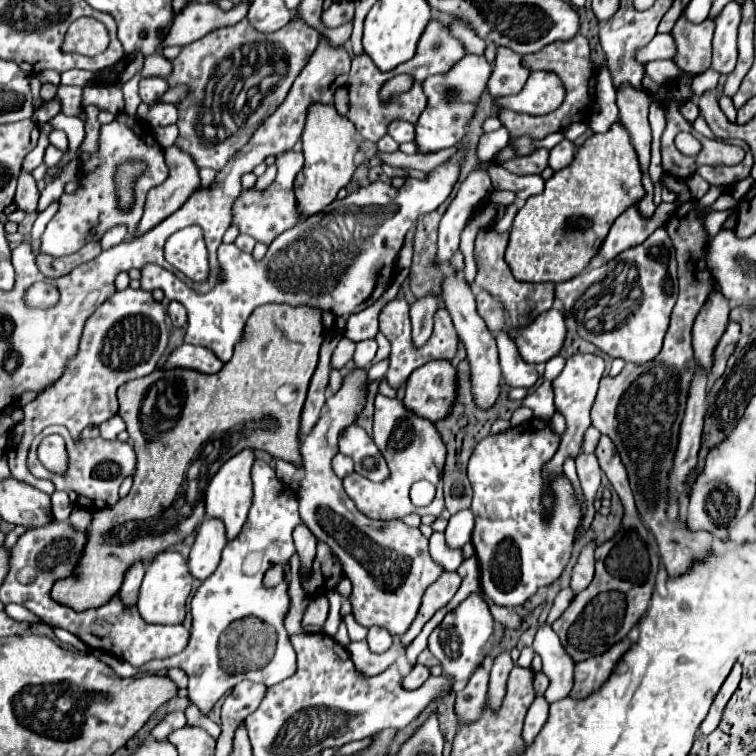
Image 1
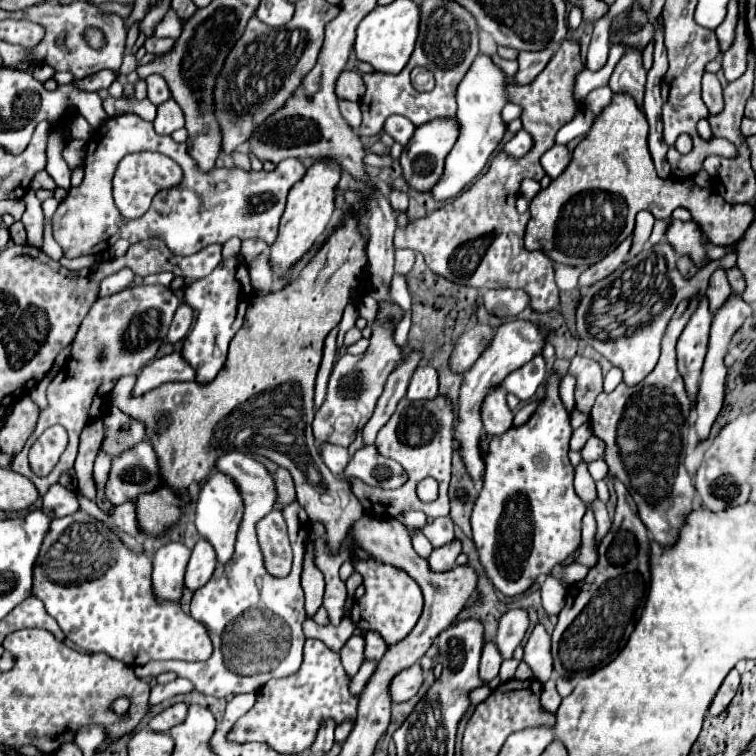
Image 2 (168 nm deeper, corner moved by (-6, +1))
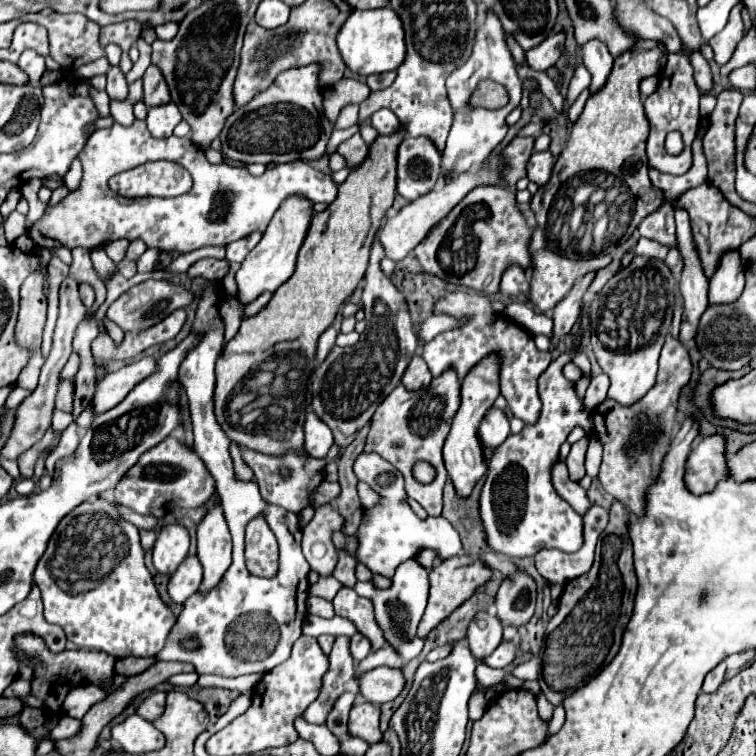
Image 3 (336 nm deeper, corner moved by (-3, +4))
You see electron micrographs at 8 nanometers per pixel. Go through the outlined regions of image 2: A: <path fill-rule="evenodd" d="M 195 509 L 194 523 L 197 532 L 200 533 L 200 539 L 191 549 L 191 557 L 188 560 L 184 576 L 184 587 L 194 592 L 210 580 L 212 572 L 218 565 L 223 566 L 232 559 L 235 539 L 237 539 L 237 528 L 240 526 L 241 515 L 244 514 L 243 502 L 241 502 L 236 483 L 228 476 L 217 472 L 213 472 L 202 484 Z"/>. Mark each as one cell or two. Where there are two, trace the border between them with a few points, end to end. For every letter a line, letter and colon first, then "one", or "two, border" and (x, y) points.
A: two, border (200, 538), (202, 537), (211, 546), (218, 564)

